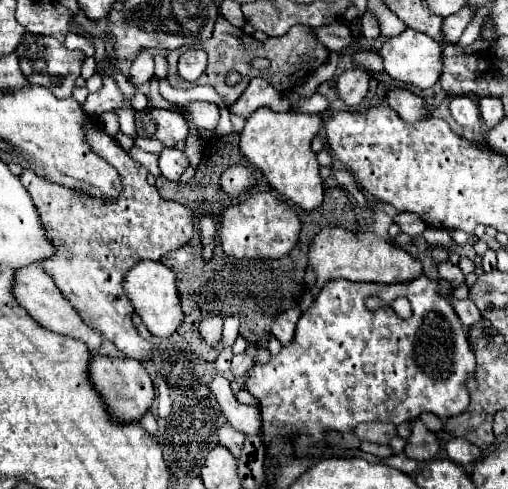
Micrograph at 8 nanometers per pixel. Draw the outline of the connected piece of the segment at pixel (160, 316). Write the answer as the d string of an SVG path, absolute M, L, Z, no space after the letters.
M161 260L137 262L133 266L133 270L127 272L123 286L125 286L125 294L131 302L131 306L135 308L141 322L149 328L149 332L153 336L167 338L179 328L179 324L183 322L183 312L181 312L179 294L175 288L175 274Z

